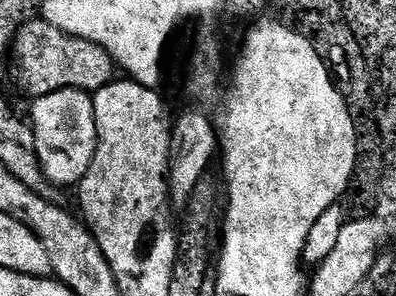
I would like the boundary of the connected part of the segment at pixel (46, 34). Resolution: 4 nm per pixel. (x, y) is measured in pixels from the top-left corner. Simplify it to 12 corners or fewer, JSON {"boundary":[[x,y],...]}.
{"boundary":[[45,17],[16,40],[18,83],[34,99],[93,93],[116,64]]}

